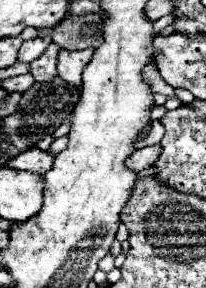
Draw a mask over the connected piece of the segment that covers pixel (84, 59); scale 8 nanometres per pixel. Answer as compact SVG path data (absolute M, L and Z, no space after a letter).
M94 49L82 51L60 51L58 55L58 77L70 85L82 85L82 71L90 63Z

